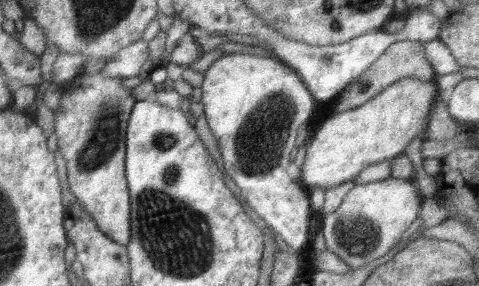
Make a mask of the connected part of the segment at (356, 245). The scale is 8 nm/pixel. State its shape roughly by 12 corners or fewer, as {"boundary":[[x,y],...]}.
{"boundary":[[414,181],[356,185],[325,215],[326,247],[361,268],[421,213]]}

